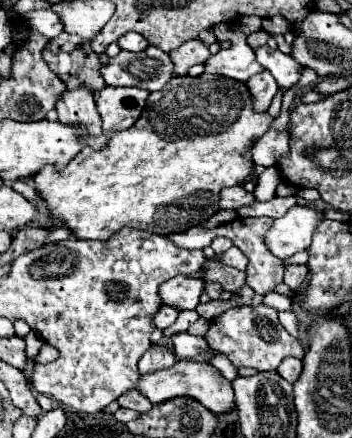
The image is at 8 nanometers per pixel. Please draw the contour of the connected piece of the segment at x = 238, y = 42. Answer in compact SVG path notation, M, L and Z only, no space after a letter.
M221 23L213 31L218 40L230 41L232 48L220 48L216 54L212 54L204 64L206 72L248 82L262 70L262 66L256 62L254 50L248 46L247 36L235 24Z

